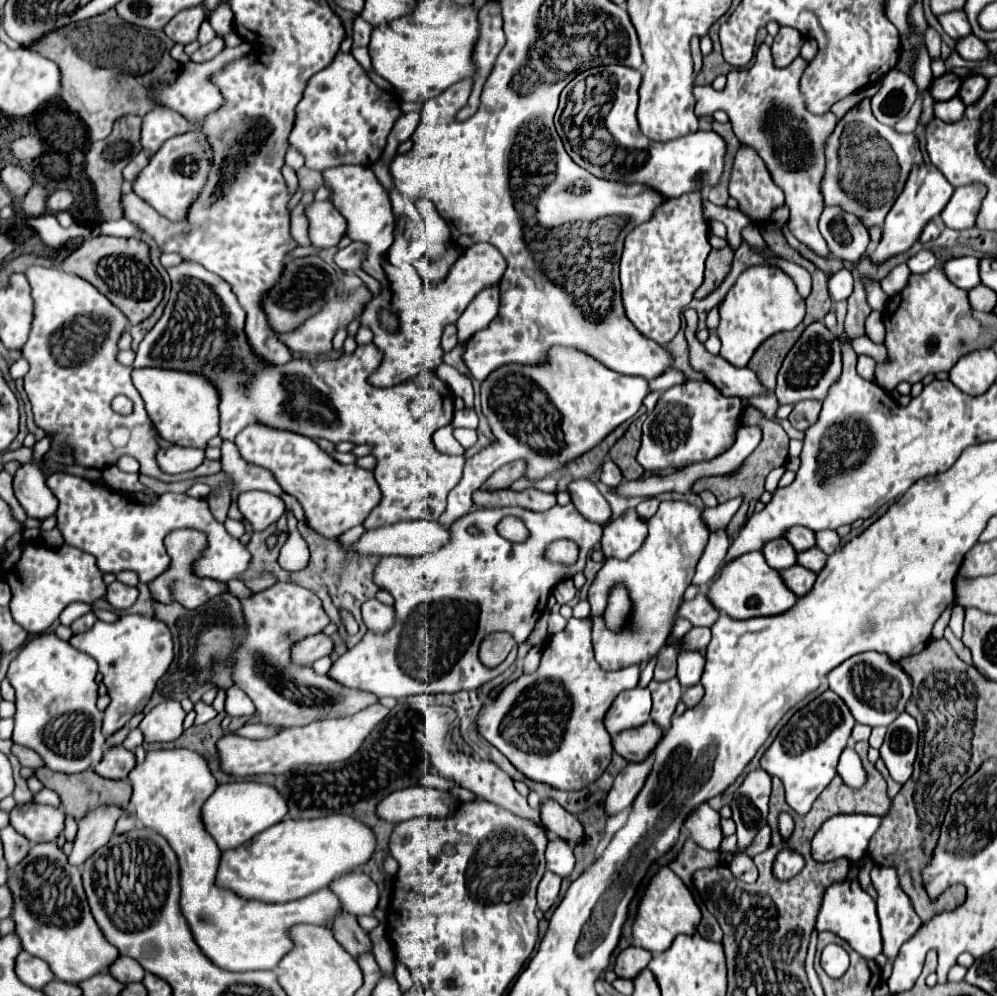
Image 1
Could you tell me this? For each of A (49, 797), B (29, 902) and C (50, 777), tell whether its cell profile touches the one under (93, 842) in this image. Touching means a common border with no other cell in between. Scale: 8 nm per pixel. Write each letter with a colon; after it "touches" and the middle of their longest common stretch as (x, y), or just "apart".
A: apart
B: touches (73, 863)
C: touches (103, 803)

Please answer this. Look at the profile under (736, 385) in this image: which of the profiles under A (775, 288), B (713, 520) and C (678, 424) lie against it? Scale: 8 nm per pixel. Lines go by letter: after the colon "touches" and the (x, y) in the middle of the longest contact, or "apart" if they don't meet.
A: touches (730, 362)
B: apart
C: touches (722, 392)

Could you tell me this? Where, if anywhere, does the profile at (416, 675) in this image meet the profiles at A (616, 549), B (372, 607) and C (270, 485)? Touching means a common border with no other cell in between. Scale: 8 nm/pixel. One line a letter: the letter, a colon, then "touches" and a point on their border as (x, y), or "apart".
A: touches (601, 535)
B: touches (390, 624)
C: apart

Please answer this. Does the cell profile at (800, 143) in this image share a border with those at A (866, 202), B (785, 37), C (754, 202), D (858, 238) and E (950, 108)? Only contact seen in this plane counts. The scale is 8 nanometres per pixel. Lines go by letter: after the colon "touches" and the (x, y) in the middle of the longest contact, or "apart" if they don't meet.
A: touches (825, 164)
B: touches (778, 66)
C: touches (766, 169)
D: touches (821, 233)
E: apart

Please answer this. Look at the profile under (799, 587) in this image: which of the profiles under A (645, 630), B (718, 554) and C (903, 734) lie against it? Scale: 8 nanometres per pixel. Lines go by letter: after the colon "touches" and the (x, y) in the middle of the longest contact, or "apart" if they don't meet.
A: apart
B: apart
C: apart

